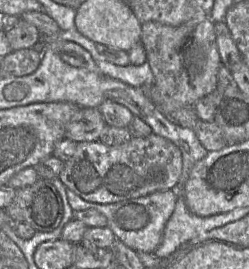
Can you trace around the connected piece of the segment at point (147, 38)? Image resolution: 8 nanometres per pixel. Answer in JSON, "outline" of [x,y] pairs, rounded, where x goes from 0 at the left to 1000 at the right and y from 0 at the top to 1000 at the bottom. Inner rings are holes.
{"outline":[[[783,59],[723,97],[578,82],[562,156],[614,275],[614,312],[582,342],[667,435],[727,398],[775,394],[803,364],[867,335],[884,208],[859,82],[839,59]]]}

